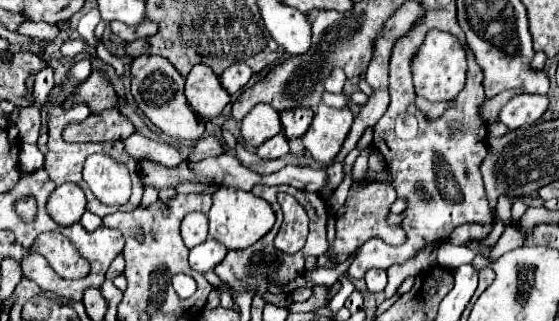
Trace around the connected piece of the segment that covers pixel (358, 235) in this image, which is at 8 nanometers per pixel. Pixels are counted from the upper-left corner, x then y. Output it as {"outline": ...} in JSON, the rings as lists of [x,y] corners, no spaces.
{"outline":[[[363,180],[355,186],[351,186],[349,198],[345,202],[343,208],[338,209],[335,213],[337,218],[337,238],[335,238],[335,252],[339,262],[345,262],[349,252],[353,252],[353,248],[363,246],[369,238],[379,236],[385,242],[397,246],[405,242],[405,231],[401,230],[401,226],[387,226],[385,224],[385,216],[389,210],[389,204],[393,204],[397,198],[395,188],[387,182],[373,182],[373,180]]]}

